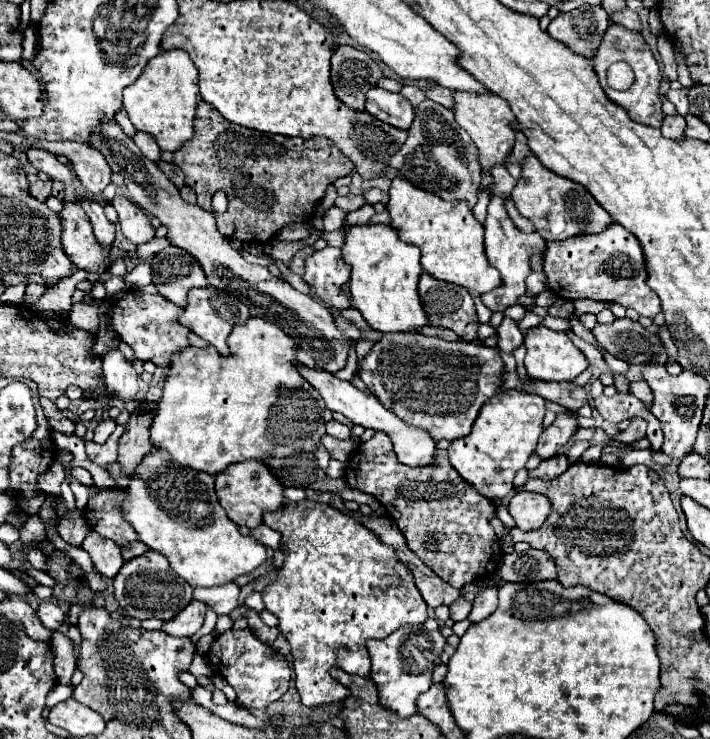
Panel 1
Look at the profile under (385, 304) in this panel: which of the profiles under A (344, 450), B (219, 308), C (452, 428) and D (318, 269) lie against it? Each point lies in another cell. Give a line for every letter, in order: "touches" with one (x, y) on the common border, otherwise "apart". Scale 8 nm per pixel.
A: apart
B: apart
C: touches (401, 332)
D: touches (350, 276)

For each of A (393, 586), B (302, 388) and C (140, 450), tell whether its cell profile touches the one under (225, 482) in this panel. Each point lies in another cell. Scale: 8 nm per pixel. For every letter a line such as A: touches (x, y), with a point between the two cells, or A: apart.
A: touches (267, 511)
B: touches (238, 462)
C: apart

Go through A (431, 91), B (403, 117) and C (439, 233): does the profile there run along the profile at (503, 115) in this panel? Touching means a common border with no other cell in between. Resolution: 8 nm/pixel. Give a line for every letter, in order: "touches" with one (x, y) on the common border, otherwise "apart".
A: touches (452, 99)
B: apart
C: apart

